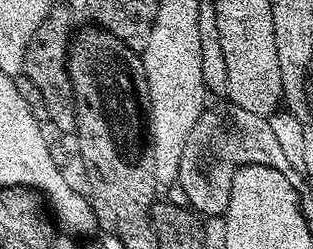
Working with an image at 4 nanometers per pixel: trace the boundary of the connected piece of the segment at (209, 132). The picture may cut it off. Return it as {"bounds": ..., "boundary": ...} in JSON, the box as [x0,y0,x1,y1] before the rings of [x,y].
{"bounds":[178,103,257,217],"boundary":[[[223,103],[205,108],[204,114],[190,127],[190,135],[186,135],[186,147],[182,147],[182,159],[178,167],[179,188],[188,189],[196,185],[196,189],[188,189],[183,200],[196,212],[209,217],[223,217],[228,212],[230,203],[230,187],[234,187],[234,175],[242,167],[257,164],[256,133],[248,126],[257,120],[254,111],[246,111],[231,103]]]}

